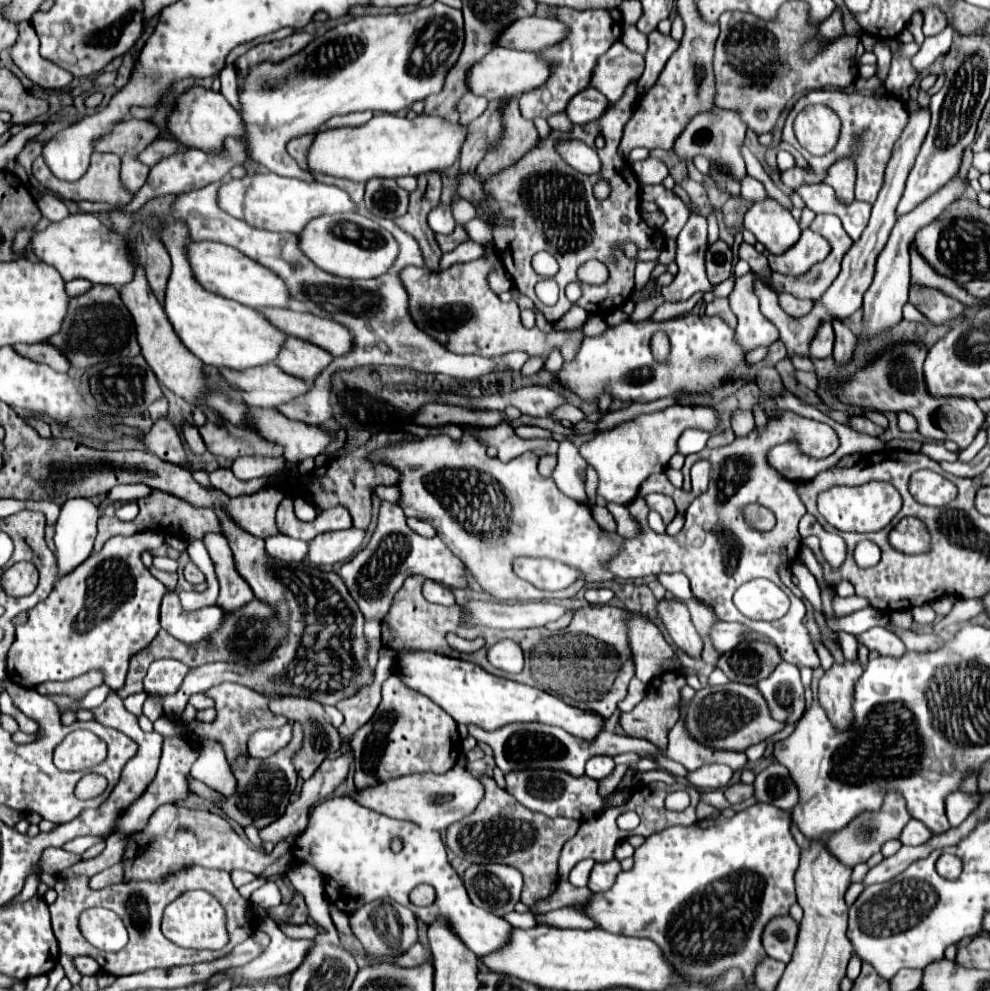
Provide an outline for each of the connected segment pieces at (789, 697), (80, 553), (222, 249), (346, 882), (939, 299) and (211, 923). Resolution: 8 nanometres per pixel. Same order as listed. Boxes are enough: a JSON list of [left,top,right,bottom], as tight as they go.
[[760,664,804,724],[56,498,100,576],[186,242,288,308],[290,796,512,956],[908,284,964,324],[162,892,228,950]]

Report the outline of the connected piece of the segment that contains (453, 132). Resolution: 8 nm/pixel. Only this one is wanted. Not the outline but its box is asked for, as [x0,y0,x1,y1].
[308,114,466,182]

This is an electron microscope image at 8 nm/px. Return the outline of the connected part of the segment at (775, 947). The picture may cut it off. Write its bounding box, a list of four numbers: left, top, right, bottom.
[762,916,798,962]

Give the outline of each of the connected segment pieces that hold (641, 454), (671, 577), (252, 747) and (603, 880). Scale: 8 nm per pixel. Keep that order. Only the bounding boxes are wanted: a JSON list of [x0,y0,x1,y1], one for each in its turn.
[[580,406,718,504],[658,574,694,602],[248,724,292,758],[588,860,620,892]]

